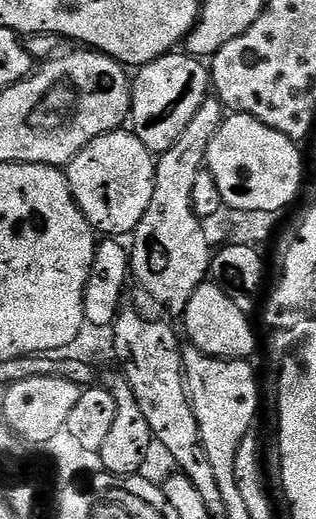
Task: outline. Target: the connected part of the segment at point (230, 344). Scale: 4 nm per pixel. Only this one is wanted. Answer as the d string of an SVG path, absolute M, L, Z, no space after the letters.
M203 283L199 286L199 290L195 290L195 294L191 294L191 302L187 302L183 313L186 332L184 335L187 340L189 335L188 343L192 347L208 356L223 360L249 360L257 348L253 324L249 321L248 314L232 300L234 297L220 283L217 284Z

